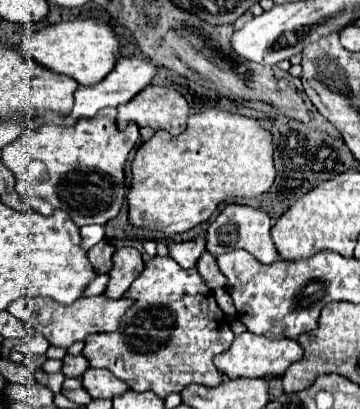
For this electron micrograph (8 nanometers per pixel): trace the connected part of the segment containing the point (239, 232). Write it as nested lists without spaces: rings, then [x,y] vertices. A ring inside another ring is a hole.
[[[229,203],[207,229],[207,251],[219,257],[221,253],[233,251],[233,249],[247,249],[261,263],[277,261],[279,259],[277,247],[273,247],[273,239],[271,239],[271,215],[267,211],[261,211],[249,205]]]

